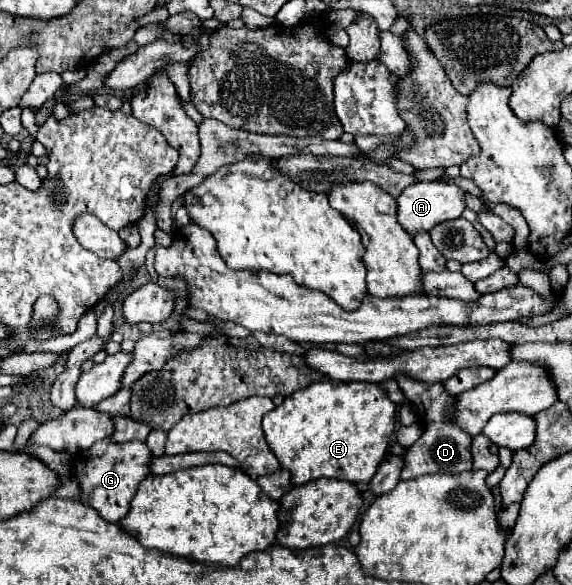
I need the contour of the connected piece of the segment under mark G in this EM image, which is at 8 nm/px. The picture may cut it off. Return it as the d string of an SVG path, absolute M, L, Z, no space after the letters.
M140 440L134 442L94 442L90 448L80 454L80 462L76 462L76 478L80 482L80 502L98 510L98 514L108 522L120 522L128 514L128 506L136 494L138 484L148 476L146 462L150 462L152 454L148 446Z

